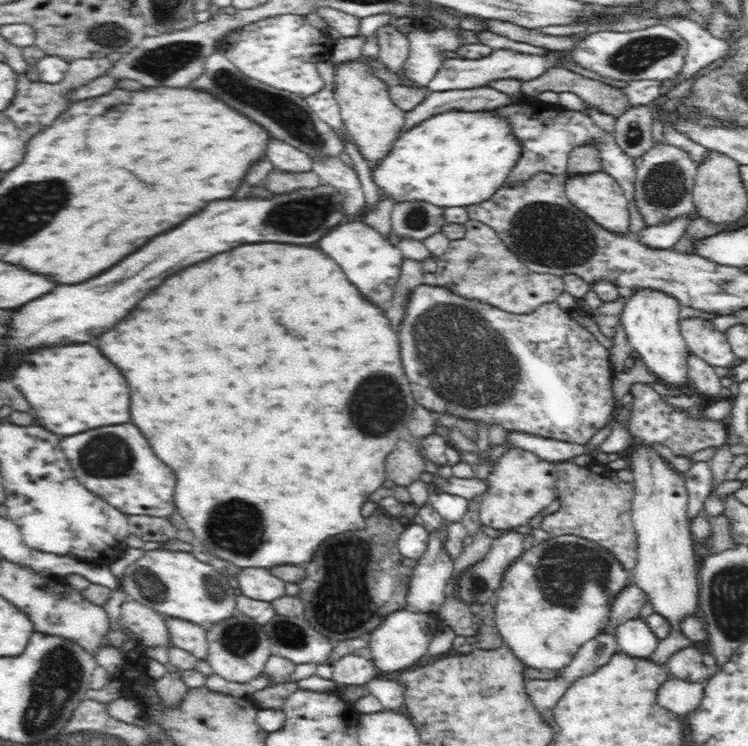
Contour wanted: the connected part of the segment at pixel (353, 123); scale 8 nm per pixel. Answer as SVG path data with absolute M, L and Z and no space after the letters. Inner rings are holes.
M356 59L335 67L335 84L335 99L350 138L363 158L378 164L404 130L405 111L390 100L389 85L372 75L362 60Z

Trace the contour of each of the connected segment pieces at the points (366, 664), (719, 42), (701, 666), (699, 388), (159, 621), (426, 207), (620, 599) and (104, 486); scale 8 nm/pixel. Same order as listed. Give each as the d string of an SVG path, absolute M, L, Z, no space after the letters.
M355 654L342 656L331 663L331 668L331 679L337 684L366 684L380 676L372 660Z
M676 17L666 20L663 24L676 29L688 41L689 51L680 72L684 80L696 80L697 72L728 52L728 41L712 36L710 32L700 27L696 19Z
M689 646L672 654L666 661L672 676L702 685L713 673L713 669L704 664L702 652Z
M690 353L690 358L687 360L687 370L689 382L693 382L691 388L695 392L700 392L703 396L714 397L715 395L728 394L722 388L720 377L713 372L712 366L704 360L694 356Z
M134 599L124 601L120 621L124 626L130 626L128 630L132 630L132 634L136 634L144 646L170 644L164 616L141 602Z
M414 200L395 202L391 212L391 230L396 236L422 240L441 231L445 224L444 207Z
M634 583L624 587L611 602L611 620L600 633L615 634L616 627L626 620L636 618L646 604L646 593Z
M118 424L118 426L110 426L110 428L96 428L94 432L82 432L82 436L58 436L58 438L62 440L62 450L64 450L66 458L68 458L70 464L72 464L76 478L78 478L88 490L94 492L96 496L104 498L110 506L114 506L114 508L117 508L120 512L126 513L127 515L134 514L168 518L176 512L177 508L175 508L173 498L170 498L170 496L174 496L174 476L170 476L170 468L166 468L166 466L154 456L154 452L150 452L150 444L146 444L146 438L142 436L142 432L138 432L138 428L134 428L134 424Z

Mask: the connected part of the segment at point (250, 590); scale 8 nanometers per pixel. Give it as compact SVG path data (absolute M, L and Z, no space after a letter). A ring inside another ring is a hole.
M240 567L236 574L242 595L254 600L272 602L286 595L285 580L262 567Z

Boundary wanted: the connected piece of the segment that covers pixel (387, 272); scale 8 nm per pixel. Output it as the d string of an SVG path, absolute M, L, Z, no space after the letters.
M363 222L342 223L335 228L336 230L332 229L330 234L326 234L320 240L320 248L342 266L348 280L354 286L358 286L358 290L368 298L369 302L374 302L380 307L394 294L394 283L398 279L400 266L403 264L401 250L390 243L386 236Z

